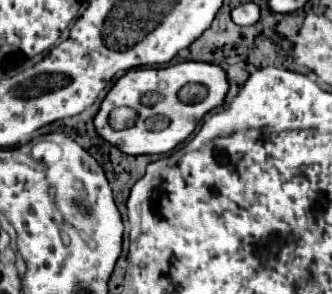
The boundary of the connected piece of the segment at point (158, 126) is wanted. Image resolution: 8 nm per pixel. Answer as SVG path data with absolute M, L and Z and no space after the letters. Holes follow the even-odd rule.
M179 62L167 68L139 68L139 70L129 70L123 74L115 86L109 90L105 100L101 102L101 108L95 116L95 128L97 132L117 146L125 154L167 154L175 150L181 142L185 142L193 130L197 128L199 120L211 112L213 108L221 106L225 96L229 92L229 80L227 74L221 66L209 64L209 62ZM185 84L199 84L205 88L205 96L197 102L183 102L179 98L179 90ZM117 106L129 106L139 112L137 126L125 128L125 130L113 130L107 122L109 112Z

